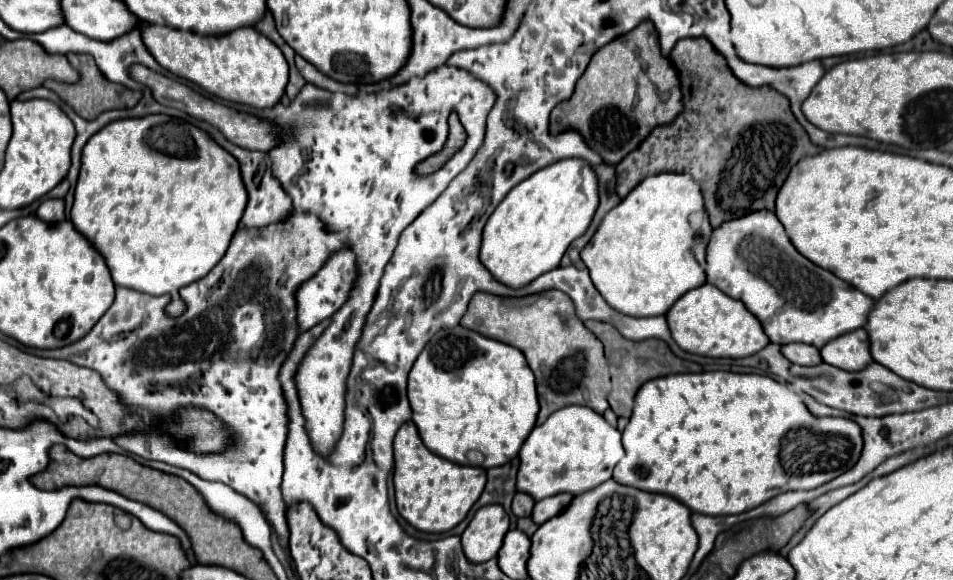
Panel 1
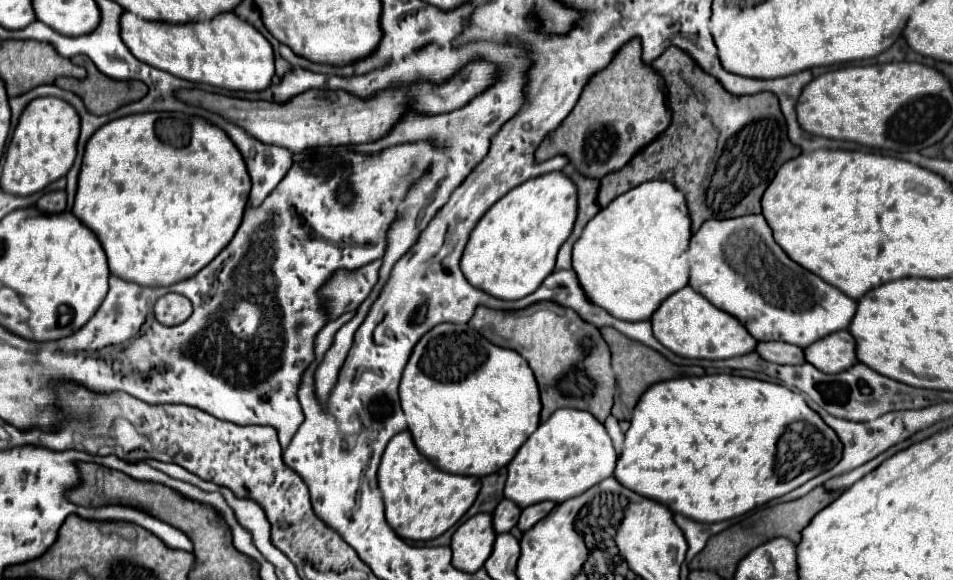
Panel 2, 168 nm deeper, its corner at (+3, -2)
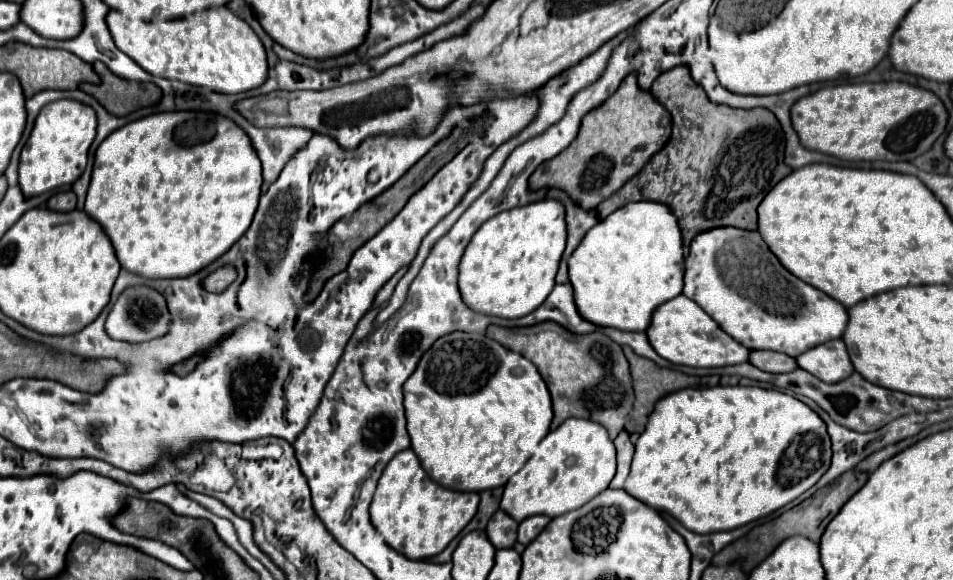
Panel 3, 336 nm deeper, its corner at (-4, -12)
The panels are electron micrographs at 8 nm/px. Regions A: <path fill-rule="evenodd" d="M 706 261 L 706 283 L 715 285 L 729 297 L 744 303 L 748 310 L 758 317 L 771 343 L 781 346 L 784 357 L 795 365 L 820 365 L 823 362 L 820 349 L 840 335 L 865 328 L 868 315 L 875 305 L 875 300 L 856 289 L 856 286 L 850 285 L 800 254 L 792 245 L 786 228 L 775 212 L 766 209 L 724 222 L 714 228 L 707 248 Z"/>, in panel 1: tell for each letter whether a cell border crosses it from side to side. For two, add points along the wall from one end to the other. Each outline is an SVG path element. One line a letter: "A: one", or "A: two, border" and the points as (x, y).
A: two, border (780, 345), (797, 341), (813, 344), (819, 349)

